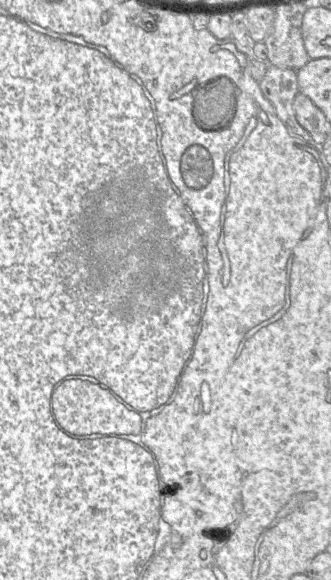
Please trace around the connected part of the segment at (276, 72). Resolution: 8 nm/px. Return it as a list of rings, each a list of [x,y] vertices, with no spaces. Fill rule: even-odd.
[[[269,65],[259,85],[263,95],[274,106],[277,116],[289,131],[303,141],[315,143],[298,123],[293,109],[294,98],[299,93],[297,70]]]

